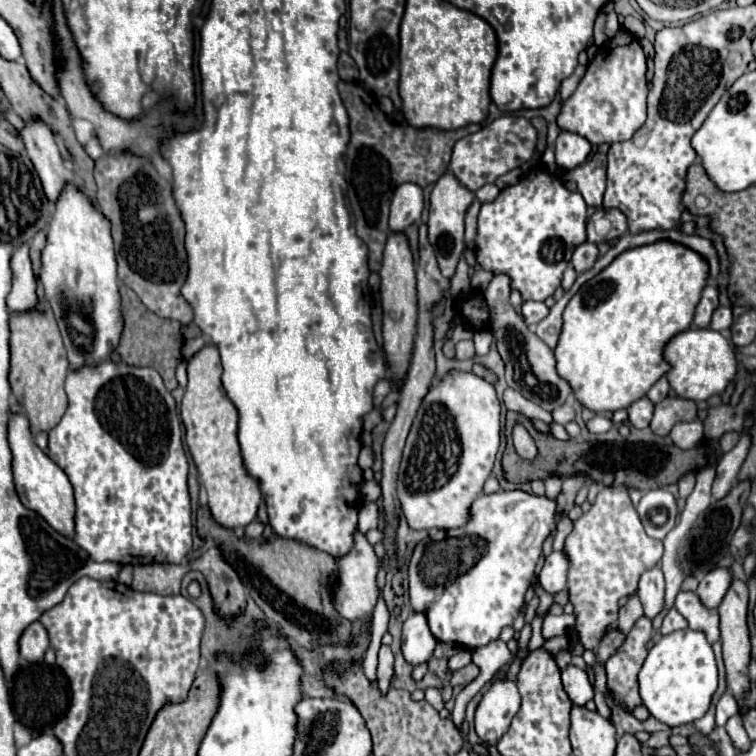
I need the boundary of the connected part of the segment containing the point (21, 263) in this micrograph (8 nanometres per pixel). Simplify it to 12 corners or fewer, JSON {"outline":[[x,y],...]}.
{"outline":[[28,245],[12,255],[8,309],[28,313],[40,305]]}

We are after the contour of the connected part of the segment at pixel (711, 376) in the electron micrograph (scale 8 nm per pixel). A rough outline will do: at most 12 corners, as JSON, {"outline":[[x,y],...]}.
{"outline":[[688,329],[664,349],[672,391],[706,401],[736,377],[724,333]]}

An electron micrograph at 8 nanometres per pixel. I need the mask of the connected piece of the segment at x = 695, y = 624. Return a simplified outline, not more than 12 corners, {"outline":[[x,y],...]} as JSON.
{"outline":[[678,593],[674,605],[692,629],[720,641],[720,617],[696,597]]}

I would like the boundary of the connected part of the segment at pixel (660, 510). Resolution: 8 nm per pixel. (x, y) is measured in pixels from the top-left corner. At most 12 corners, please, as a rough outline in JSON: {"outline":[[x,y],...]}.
{"outline":[[666,489],[646,491],[636,511],[646,533],[664,539],[678,519]]}

